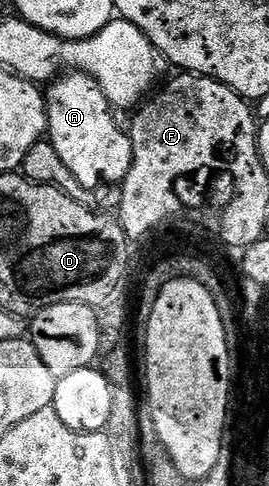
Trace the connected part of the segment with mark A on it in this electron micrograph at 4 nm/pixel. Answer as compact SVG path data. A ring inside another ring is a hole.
M68 71L60 75L58 79L50 85L51 89L46 89L45 99L47 101L47 130L46 135L57 150L61 162L69 166L69 174L81 182L81 186L92 190L98 190L102 184L122 185L131 169L131 138L126 131L119 129L119 124L115 121L116 113L110 101L107 100L99 87L97 80L87 76L83 72Z

